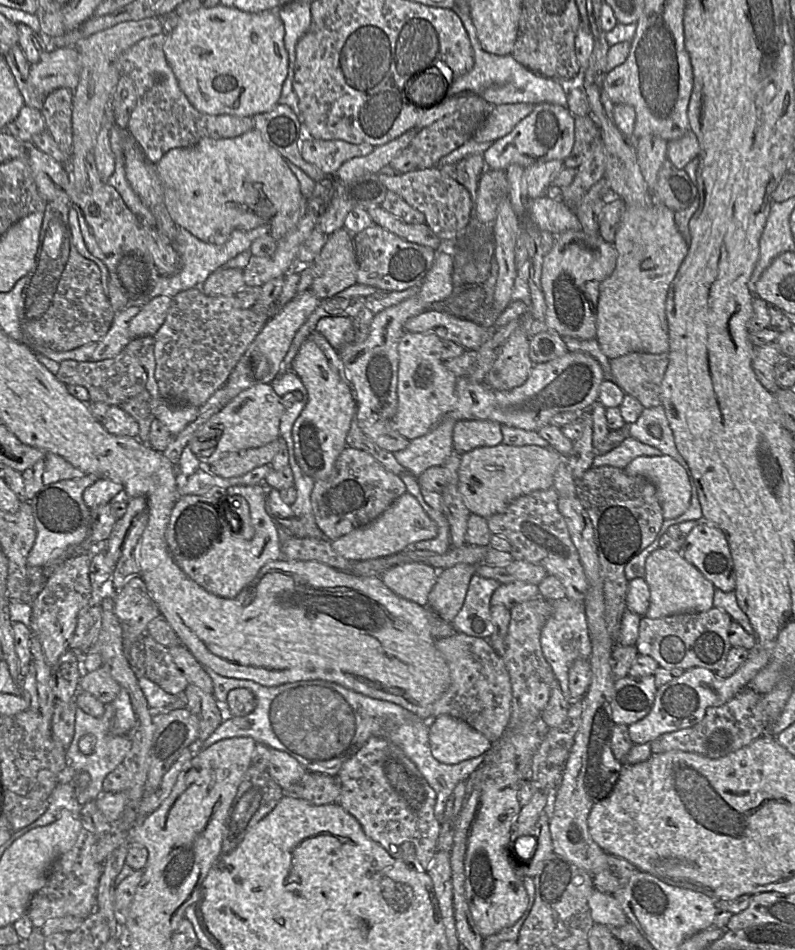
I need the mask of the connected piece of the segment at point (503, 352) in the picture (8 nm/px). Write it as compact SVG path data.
M530 298L529 310L520 318L520 325L502 345L500 352L487 373L484 383L493 390L508 391L525 383L534 364L529 357L529 338L527 331L530 329L533 318L533 299Z

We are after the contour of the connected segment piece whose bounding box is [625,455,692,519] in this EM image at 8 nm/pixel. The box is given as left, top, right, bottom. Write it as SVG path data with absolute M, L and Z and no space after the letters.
M638 457L628 464L625 472L654 484L665 519L677 518L689 508L692 497L690 476L688 470L672 457Z

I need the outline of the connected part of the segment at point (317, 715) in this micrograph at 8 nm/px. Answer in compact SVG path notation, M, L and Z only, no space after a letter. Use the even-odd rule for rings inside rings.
M207 671L213 682L213 695L219 703L224 704L230 690L242 688L254 694L256 707L245 716L226 716L206 739L204 747L227 738L250 737L268 748L291 755L308 772L336 776L343 763L370 738L386 738L404 752L435 791L434 815L440 822L455 787L468 780L490 753L455 765L443 764L431 753L430 721L419 718L397 704L365 696L336 683L307 680L265 687L251 680L227 678Z

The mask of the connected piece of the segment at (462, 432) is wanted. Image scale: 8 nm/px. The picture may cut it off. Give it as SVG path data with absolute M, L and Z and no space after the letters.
M460 420L453 430L453 451L459 454L479 447L503 444L502 426L491 420Z

